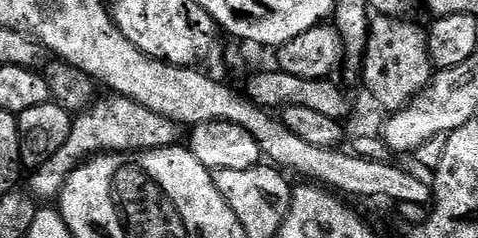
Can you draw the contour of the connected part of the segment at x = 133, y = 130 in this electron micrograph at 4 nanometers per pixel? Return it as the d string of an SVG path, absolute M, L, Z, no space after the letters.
M113 96L110 99L110 102L98 101L92 108L78 113L73 120L71 136L67 136L67 144L63 144L63 148L59 148L59 152L55 152L51 160L32 171L38 199L56 199L65 186L65 181L69 179L69 173L76 170L86 156L96 156L102 152L158 150L160 146L172 146L178 141L179 126L172 118L151 112L130 98Z

